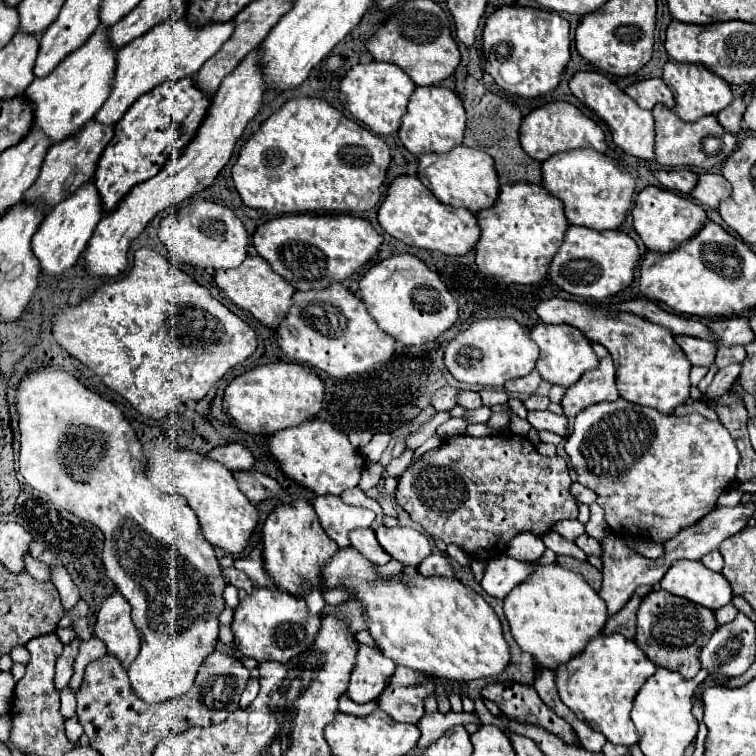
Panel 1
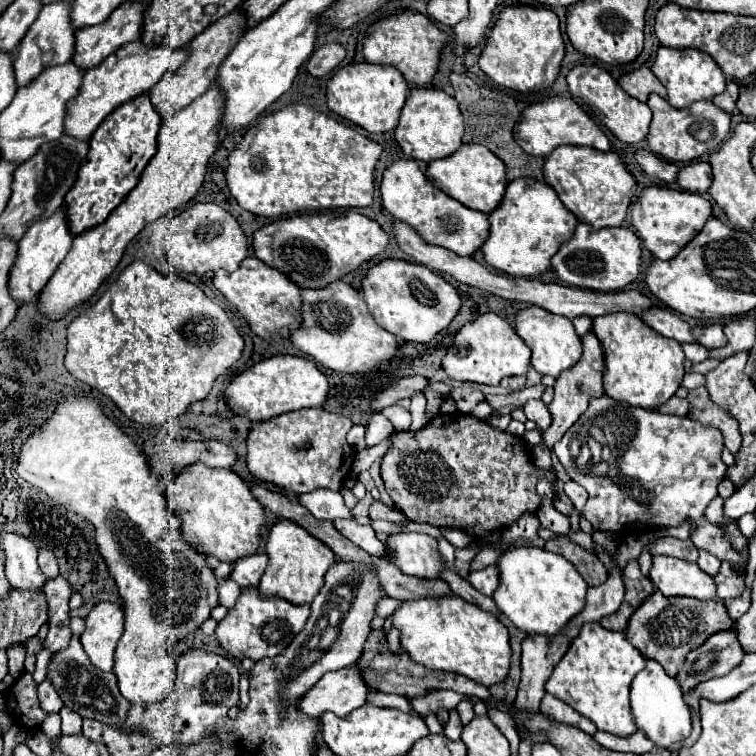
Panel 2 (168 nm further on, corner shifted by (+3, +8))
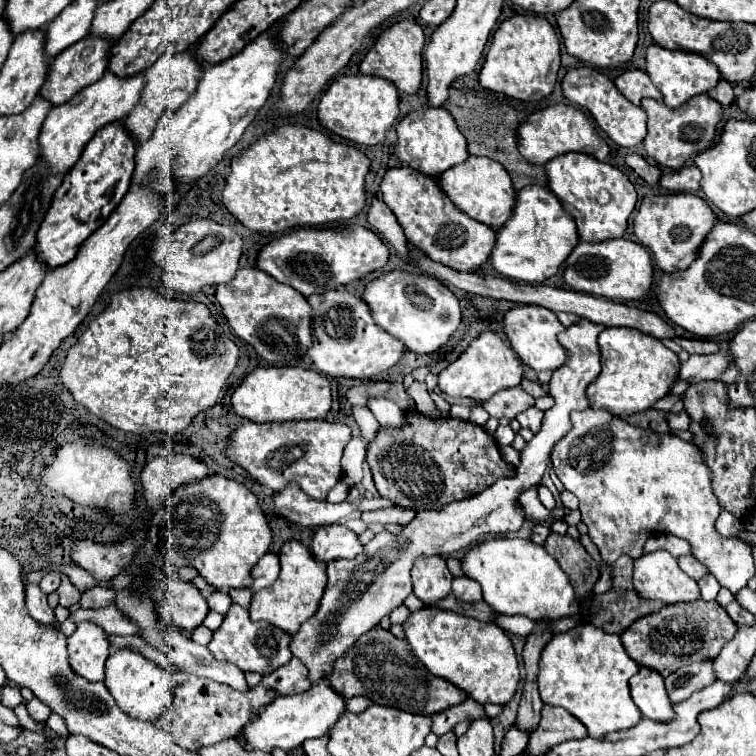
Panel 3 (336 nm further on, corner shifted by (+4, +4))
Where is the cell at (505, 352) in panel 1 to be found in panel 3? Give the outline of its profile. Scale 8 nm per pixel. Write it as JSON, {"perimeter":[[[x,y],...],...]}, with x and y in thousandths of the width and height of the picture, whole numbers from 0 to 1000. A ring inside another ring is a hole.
{"perimeter":[[[642,438],[631,448],[626,448],[620,462],[604,478],[599,478],[591,488],[581,493],[578,512],[583,515],[583,520],[594,525],[607,525],[607,528],[618,525],[631,533],[642,533],[657,517],[684,512],[689,507],[689,496],[692,496],[692,483],[684,467],[676,462],[673,451],[668,451],[657,440]]]}

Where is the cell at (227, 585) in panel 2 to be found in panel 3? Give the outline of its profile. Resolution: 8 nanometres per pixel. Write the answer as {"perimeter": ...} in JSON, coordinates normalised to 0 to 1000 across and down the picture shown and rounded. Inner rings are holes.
{"perimeter":[[[284,782],[279,790],[274,790],[274,800],[276,800],[279,808],[287,808],[292,813],[300,813],[300,808],[306,803],[306,792],[295,782]]]}

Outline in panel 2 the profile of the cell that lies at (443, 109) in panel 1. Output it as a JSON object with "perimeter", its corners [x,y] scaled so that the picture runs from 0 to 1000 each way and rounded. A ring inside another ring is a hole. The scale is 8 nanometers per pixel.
{"perimeter":[[[548,115],[532,142],[529,163],[524,168],[524,187],[529,189],[532,200],[558,216],[569,216],[574,210],[585,210],[601,202],[611,192],[614,160],[601,128],[582,118],[566,115]]]}

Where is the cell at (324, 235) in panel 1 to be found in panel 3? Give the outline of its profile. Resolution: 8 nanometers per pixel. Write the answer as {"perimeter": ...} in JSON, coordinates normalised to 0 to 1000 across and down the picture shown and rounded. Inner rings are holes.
{"perimeter":[[[462,298],[440,303],[388,303],[374,313],[358,319],[340,343],[340,356],[364,366],[364,372],[393,382],[409,393],[414,388],[430,388],[459,377],[504,356],[515,343],[512,324],[485,300]]]}

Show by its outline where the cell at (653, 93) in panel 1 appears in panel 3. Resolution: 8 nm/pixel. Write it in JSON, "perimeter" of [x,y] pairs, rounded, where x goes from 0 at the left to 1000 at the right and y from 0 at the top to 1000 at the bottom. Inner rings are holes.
{"perimeter":[[[848,91],[840,94],[827,94],[813,104],[816,118],[840,139],[848,136],[851,128],[861,128],[861,131],[874,131],[874,123],[869,120],[869,115],[861,110],[858,99]]]}

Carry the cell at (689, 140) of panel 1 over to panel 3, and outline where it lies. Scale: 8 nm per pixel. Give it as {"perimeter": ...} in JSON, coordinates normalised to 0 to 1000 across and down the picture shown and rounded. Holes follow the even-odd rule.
{"perimeter":[[[922,126],[896,144],[885,144],[877,134],[866,131],[848,134],[848,142],[856,149],[856,181],[851,187],[853,200],[866,216],[885,224],[901,224],[909,210],[940,194],[946,184],[946,168],[956,155],[956,142],[938,126]]]}

